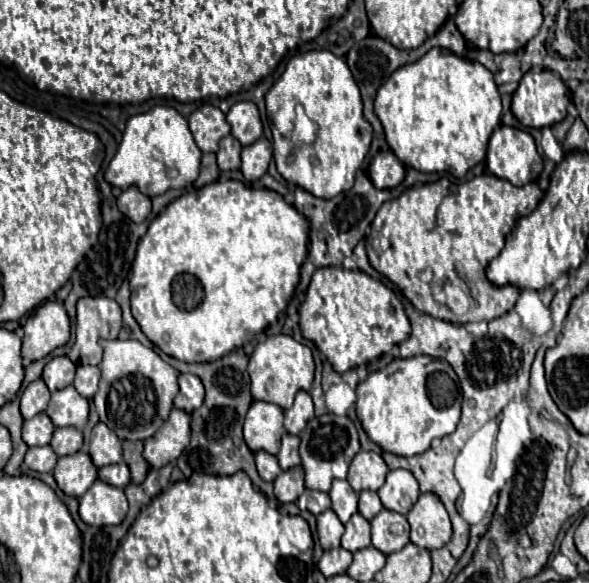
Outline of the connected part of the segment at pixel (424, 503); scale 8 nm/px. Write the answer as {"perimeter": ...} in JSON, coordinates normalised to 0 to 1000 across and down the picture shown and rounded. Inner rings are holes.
{"perimeter":[[[713,846],[710,859],[689,883],[696,897],[696,931],[723,945],[754,938],[767,925],[767,897],[747,856],[733,846]]]}

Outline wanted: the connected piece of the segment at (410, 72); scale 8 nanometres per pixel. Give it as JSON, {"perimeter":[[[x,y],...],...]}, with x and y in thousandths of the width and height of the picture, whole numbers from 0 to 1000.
{"perimeter":[[[737,81],[713,105],[672,118],[662,136],[642,153],[635,170],[635,194],[652,218],[655,242],[686,286],[716,297],[754,297],[786,305],[795,290],[825,269],[825,249],[849,211],[852,177],[835,125],[812,105],[795,105],[761,84]]]}

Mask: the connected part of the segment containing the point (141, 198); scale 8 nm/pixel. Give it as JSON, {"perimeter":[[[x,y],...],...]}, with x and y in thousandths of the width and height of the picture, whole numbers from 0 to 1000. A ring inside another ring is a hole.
{"perimeter":[[[221,321],[221,324],[207,328],[207,334],[200,338],[200,358],[207,369],[224,376],[228,383],[241,383],[255,369],[258,348],[231,321]]]}

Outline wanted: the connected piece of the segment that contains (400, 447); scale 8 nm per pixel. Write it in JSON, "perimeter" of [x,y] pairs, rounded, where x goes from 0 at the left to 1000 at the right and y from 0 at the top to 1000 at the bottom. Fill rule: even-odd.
{"perimeter":[[[727,609],[669,616],[655,633],[635,636],[604,664],[604,708],[621,746],[652,774],[699,784],[720,777],[733,753],[774,739],[784,698],[784,671],[771,633]]]}

